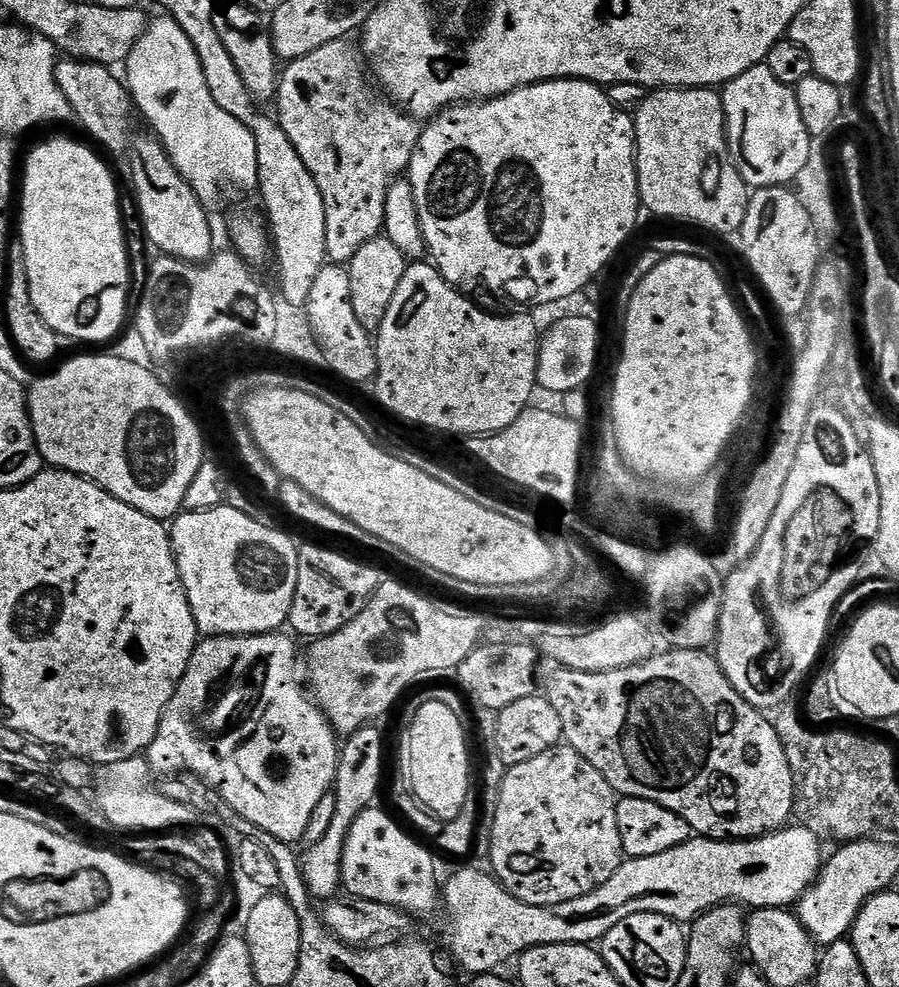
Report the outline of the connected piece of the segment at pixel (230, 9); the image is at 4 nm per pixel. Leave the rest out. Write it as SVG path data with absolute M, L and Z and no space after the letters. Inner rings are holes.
M242 2L224 4L214 11L214 30L218 30L218 38L222 38L222 46L226 46L230 58L234 58L234 66L238 66L238 74L242 74L242 82L246 82L246 90L250 90L252 99L257 102L271 101L276 95L276 86L280 82L278 57L272 49L272 34L266 27L266 20L255 8L248 8Z

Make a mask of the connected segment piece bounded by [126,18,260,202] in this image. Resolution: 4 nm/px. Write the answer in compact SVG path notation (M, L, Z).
M171 18L164 20L153 19L149 23L144 37L137 42L134 50L130 50L126 61L128 76L126 75L126 87L128 95L132 98L135 111L140 112L148 119L151 131L157 140L168 149L170 158L190 182L194 194L198 194L200 201L216 200L220 196L223 188L237 188L240 192L255 193L259 189L258 182L258 146L254 142L254 134L238 122L238 118L233 118L214 102L210 94L210 86L206 86L206 74L202 70L202 62L198 62L198 54L186 38L182 26Z

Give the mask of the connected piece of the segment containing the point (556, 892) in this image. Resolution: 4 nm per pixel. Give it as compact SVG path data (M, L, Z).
M567 746L551 748L546 750L546 754L538 754L538 758L530 758L530 762L522 762L518 766L507 769L498 794L496 812L490 817L492 822L490 855L492 855L493 868L491 871L511 896L530 906L554 906L558 902L570 902L570 898L582 898L582 894L590 894L590 890L602 886L602 882L606 882L606 878L610 878L610 874L614 874L614 870L618 870L618 866L626 859L622 834L618 834L617 799L618 793L612 789L610 782L606 782L606 778L602 778L602 774L598 774L598 770L594 770L594 766L590 766L590 762L582 758L582 754Z

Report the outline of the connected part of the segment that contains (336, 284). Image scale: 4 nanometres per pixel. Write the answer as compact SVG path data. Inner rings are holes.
M331 262L324 265L322 270L318 270L318 278L314 278L313 289L310 290L310 298L305 304L305 315L310 324L310 332L314 341L320 348L323 363L329 364L338 375L344 380L349 380L352 384L364 384L373 379L376 374L376 346L373 333L368 332L354 318L354 302L350 302L350 274L343 264L333 264Z

